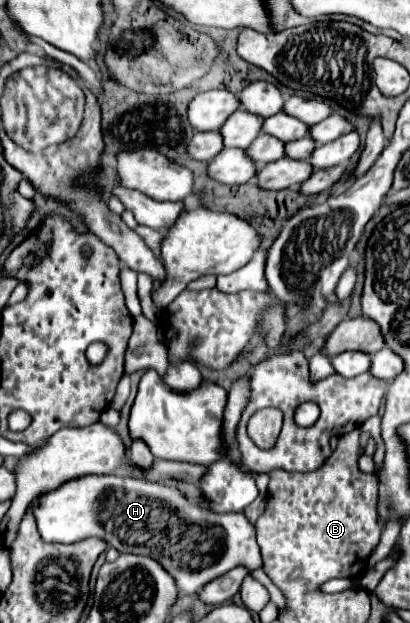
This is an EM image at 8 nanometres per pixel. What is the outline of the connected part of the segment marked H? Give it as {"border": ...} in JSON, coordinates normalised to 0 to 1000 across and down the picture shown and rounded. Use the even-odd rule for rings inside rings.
{"border":[[[283,761],[195,764],[195,767],[156,774],[146,783],[102,796],[98,809],[83,815],[83,828],[88,828],[93,854],[107,870],[176,873],[220,860],[239,860],[239,864],[254,864],[268,876],[278,876],[288,886],[376,896],[380,902],[395,905],[395,912],[405,912],[405,918],[415,918],[439,953],[483,953],[507,934],[551,921],[580,905],[610,915],[639,909],[634,880],[624,873],[624,854],[615,841],[595,831],[595,825],[522,822],[483,806],[459,803],[429,780],[371,777],[371,774],[351,774],[351,770],[332,770],[312,764],[302,767]],[[263,844],[278,844],[278,854],[263,854],[259,851]]]}

